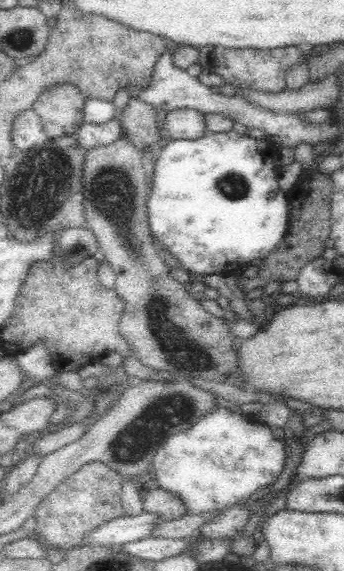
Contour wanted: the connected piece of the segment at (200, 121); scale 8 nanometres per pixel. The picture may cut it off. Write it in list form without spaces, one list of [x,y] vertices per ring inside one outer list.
[[[194,108],[173,109],[166,115],[166,129],[172,139],[199,139],[208,133],[205,113]]]

